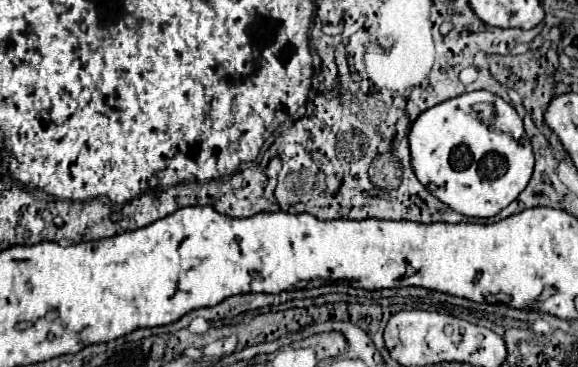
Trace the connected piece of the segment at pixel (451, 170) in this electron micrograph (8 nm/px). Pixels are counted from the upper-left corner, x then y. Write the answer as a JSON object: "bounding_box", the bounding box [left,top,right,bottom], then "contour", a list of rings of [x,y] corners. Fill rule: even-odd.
{"bounding_box":[410,91,534,217],"contour":[[[472,91],[464,93],[460,97],[448,99],[432,109],[426,109],[410,127],[410,153],[412,153],[412,169],[418,177],[418,181],[436,195],[442,203],[446,203],[450,209],[466,215],[466,217],[494,217],[504,207],[508,207],[528,185],[532,171],[534,171],[534,153],[530,139],[524,131],[524,123],[516,109],[500,99],[498,95],[490,91]],[[488,101],[494,105],[494,119],[490,123],[484,123],[472,113],[472,107],[476,103]]]}

